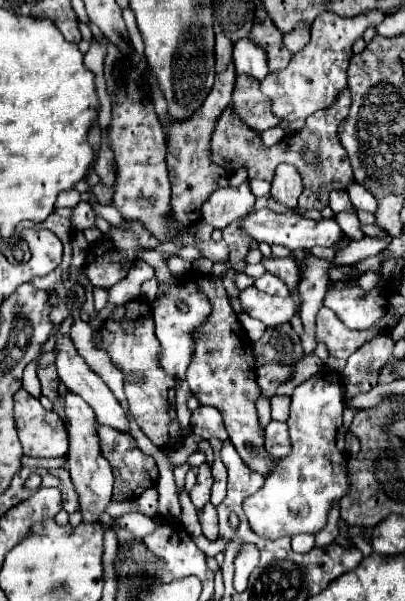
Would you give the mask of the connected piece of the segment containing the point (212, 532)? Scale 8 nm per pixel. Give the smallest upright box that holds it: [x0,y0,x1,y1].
[199,502,219,541]

